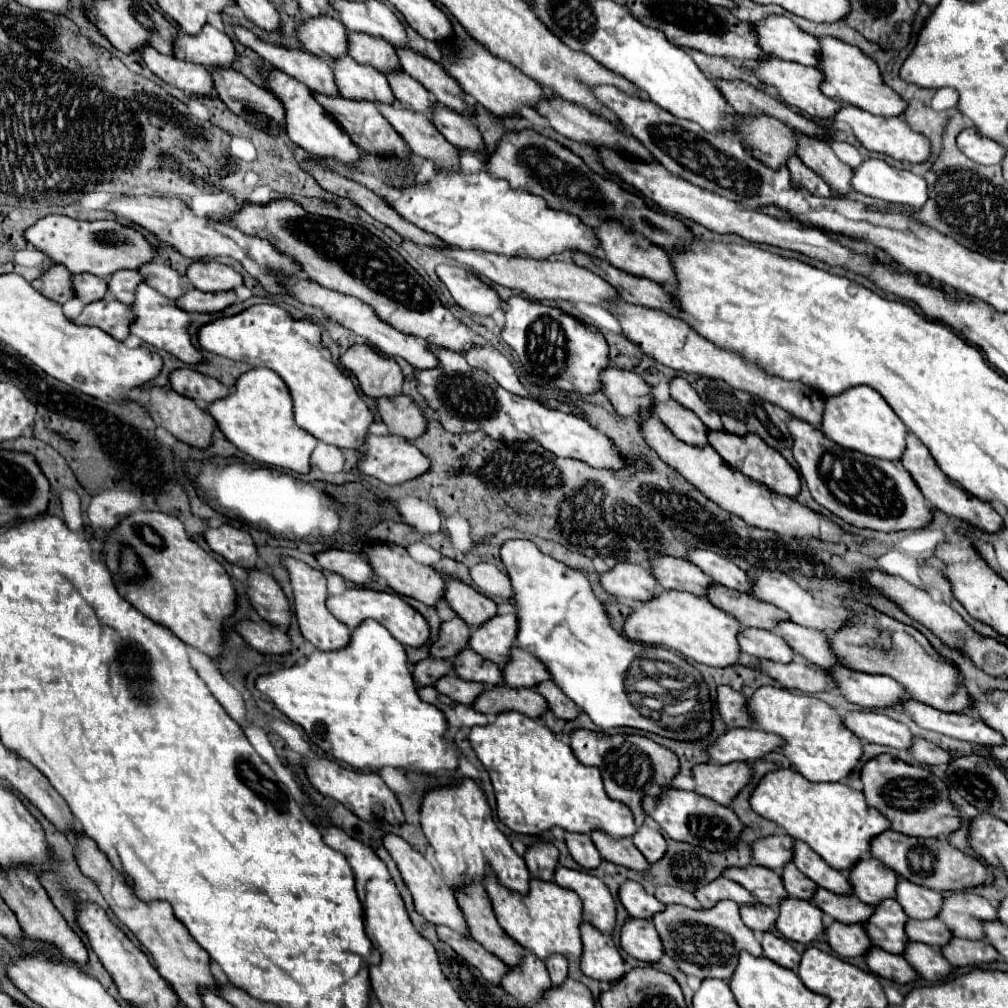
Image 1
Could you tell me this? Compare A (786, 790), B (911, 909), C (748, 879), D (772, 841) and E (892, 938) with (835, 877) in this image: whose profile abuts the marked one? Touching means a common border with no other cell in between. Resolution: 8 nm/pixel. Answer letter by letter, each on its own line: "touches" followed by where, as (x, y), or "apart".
A: touches (819, 855)
B: apart
C: apart
D: touches (791, 849)
E: apart

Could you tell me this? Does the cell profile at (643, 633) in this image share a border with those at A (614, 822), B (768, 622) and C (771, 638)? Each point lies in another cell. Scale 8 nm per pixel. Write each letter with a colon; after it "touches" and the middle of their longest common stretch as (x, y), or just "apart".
A: apart
B: touches (723, 611)
C: touches (737, 640)

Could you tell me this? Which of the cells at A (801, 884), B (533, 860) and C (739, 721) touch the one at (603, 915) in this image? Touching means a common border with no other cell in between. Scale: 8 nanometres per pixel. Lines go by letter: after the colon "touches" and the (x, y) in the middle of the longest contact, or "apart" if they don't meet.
A: apart
B: touches (553, 872)
C: apart

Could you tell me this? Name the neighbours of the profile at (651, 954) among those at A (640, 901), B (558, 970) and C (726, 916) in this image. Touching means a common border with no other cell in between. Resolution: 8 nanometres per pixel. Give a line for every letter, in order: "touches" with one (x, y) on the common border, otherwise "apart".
A: touches (639, 918)
B: apart
C: touches (658, 935)

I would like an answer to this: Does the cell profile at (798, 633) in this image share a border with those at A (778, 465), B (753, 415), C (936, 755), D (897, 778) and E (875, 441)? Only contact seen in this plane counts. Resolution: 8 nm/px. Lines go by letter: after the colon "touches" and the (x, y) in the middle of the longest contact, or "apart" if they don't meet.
A: apart
B: apart
C: apart
D: apart
E: apart

